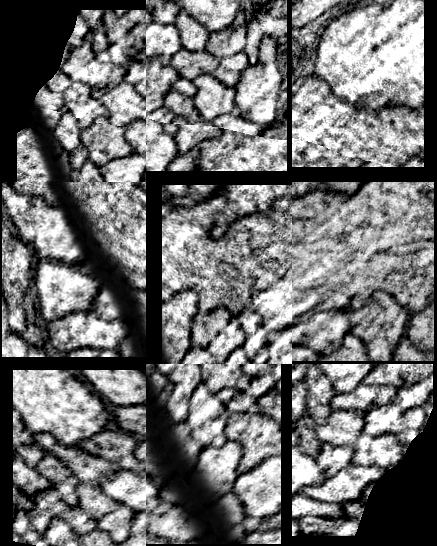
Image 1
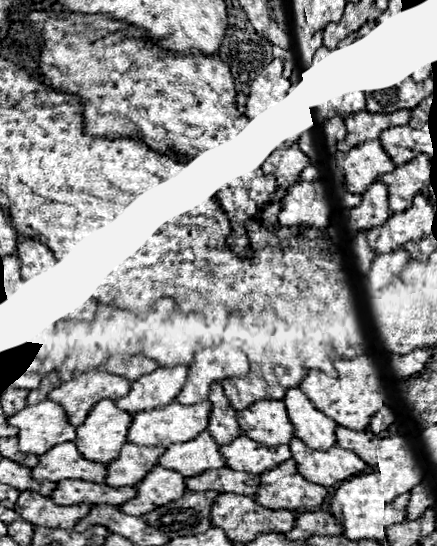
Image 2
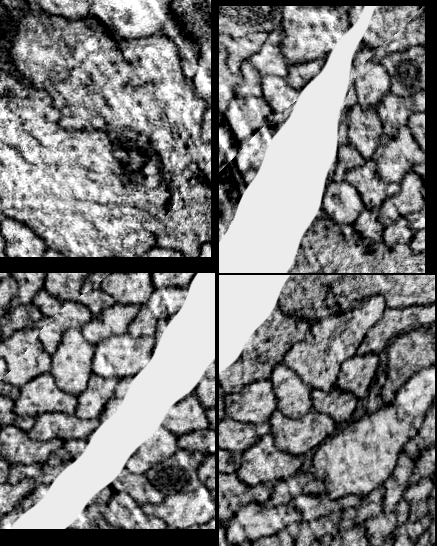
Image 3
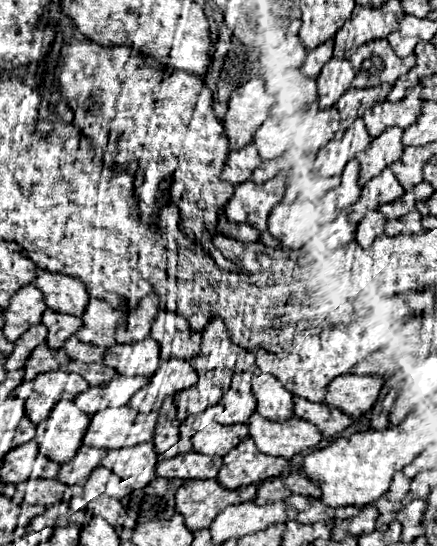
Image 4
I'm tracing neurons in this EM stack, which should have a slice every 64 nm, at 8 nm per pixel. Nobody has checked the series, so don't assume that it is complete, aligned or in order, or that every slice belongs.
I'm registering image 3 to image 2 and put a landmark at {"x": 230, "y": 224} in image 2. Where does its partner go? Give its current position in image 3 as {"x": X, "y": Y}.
{"x": 173, "y": 191}

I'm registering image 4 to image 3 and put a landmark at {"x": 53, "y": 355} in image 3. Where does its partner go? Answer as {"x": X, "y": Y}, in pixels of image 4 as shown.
{"x": 41, "y": 424}

